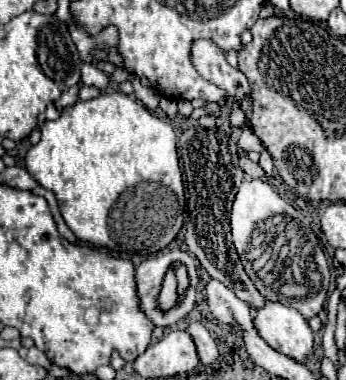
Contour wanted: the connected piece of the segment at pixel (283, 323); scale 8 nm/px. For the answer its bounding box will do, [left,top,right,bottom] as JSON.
[252,300,314,362]

